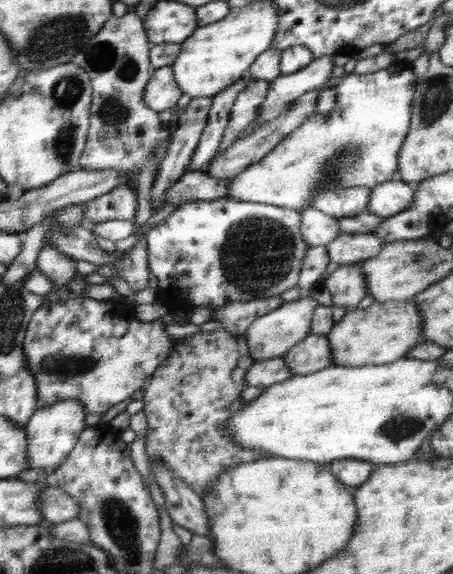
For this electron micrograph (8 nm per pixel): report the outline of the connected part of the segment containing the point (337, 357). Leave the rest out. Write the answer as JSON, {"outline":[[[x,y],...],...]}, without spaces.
{"outline":[[[416,299],[373,302],[369,308],[348,312],[327,336],[331,346],[331,361],[335,365],[385,364],[405,357],[411,348],[422,342],[423,316]]]}

